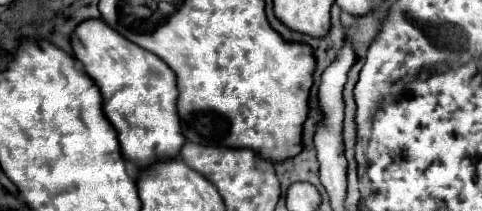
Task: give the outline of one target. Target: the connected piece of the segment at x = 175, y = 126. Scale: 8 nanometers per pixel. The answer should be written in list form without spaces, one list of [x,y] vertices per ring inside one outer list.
[[[86,20],[72,34],[72,50],[76,60],[84,66],[84,72],[94,80],[94,84],[102,92],[102,110],[108,122],[118,132],[118,142],[122,148],[122,156],[128,158],[138,170],[148,170],[165,160],[180,158],[180,146],[186,142],[180,134],[180,118],[176,114],[176,74],[152,52],[128,42],[116,30],[108,28],[102,20]]]

